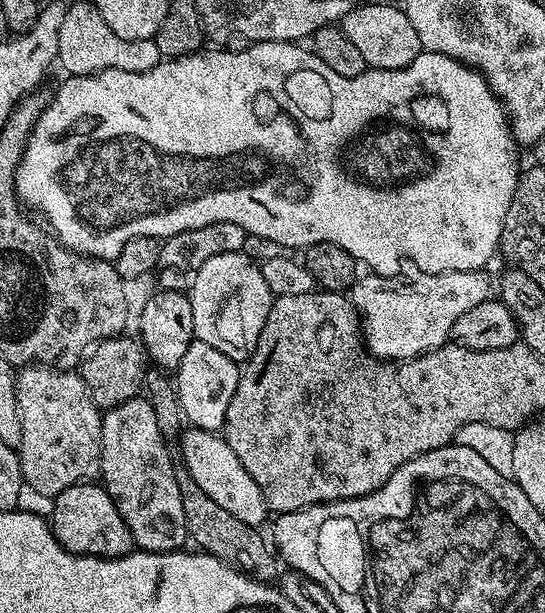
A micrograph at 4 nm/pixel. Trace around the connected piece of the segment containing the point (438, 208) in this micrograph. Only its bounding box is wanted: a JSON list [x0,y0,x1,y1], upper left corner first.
[16,41,522,277]

